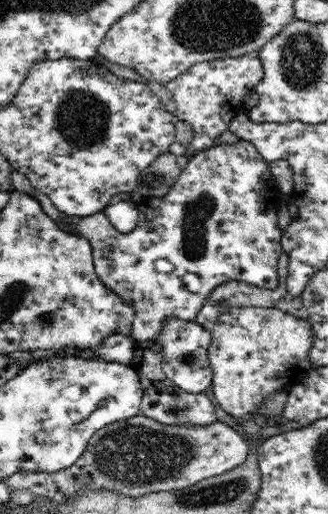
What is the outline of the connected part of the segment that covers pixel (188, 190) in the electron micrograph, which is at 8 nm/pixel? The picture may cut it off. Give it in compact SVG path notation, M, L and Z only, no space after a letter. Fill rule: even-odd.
M240 140L198 152L187 161L165 196L143 197L137 203L139 218L131 233L119 233L104 211L86 217L68 215L57 224L89 239L97 276L134 310L131 336L137 342L149 342L155 340L166 317L195 321L207 297L223 282L236 280L264 289L274 289L278 285L278 257L283 252L283 230L279 227L277 214L280 206L284 205L284 197L280 193L262 154L249 141ZM156 259L167 259L174 265L174 270L170 273L157 272L154 269ZM186 273L194 273L200 278L199 292L192 293L184 286L182 277Z

